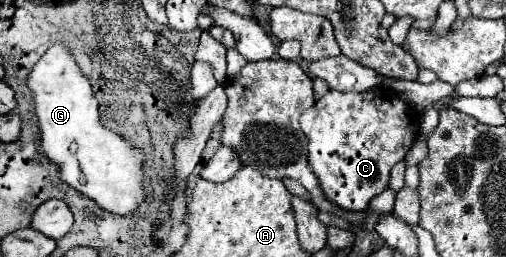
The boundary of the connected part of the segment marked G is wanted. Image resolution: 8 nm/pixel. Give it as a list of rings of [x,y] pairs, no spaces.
[[[52,45],[42,59],[34,65],[30,71],[26,85],[34,99],[34,111],[38,117],[38,129],[40,129],[40,151],[54,163],[60,171],[60,181],[76,189],[78,193],[90,197],[100,209],[106,209],[116,215],[128,215],[132,213],[142,201],[144,201],[144,189],[142,189],[142,151],[130,145],[124,137],[118,133],[106,129],[100,123],[100,111],[98,101],[94,97],[90,81],[84,77],[80,67],[76,67],[72,53],[64,45]]]

